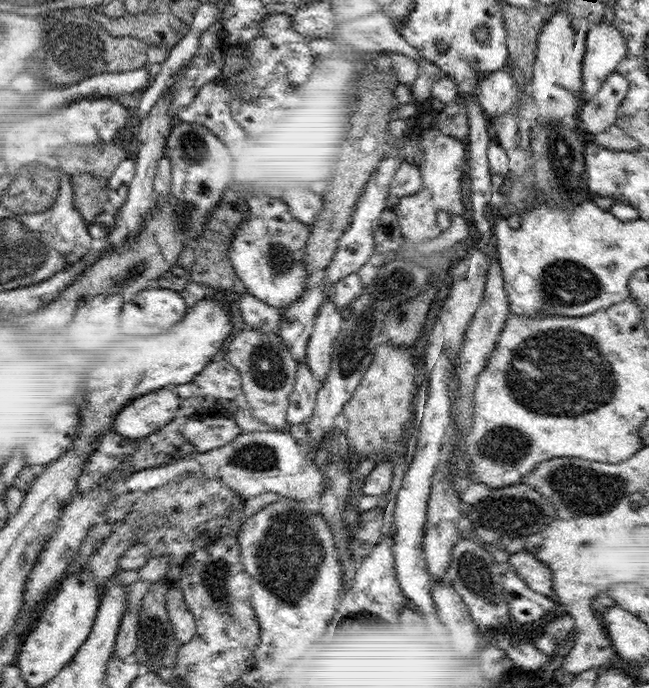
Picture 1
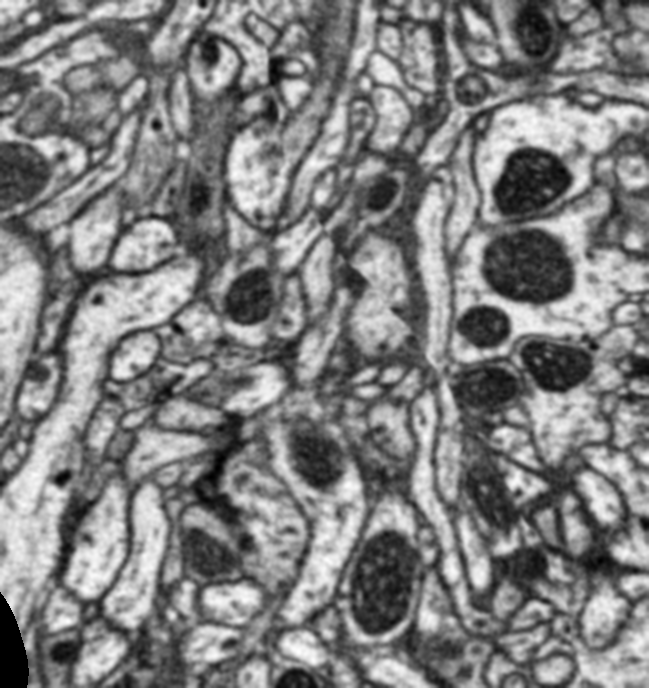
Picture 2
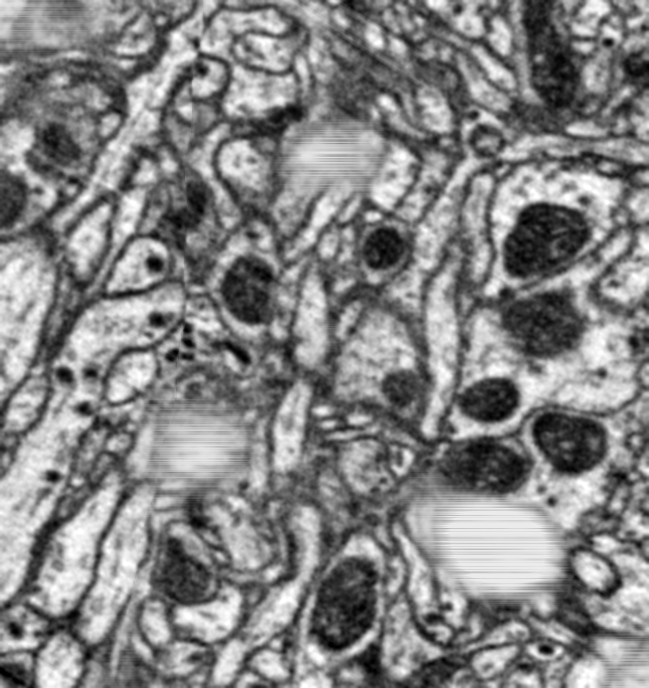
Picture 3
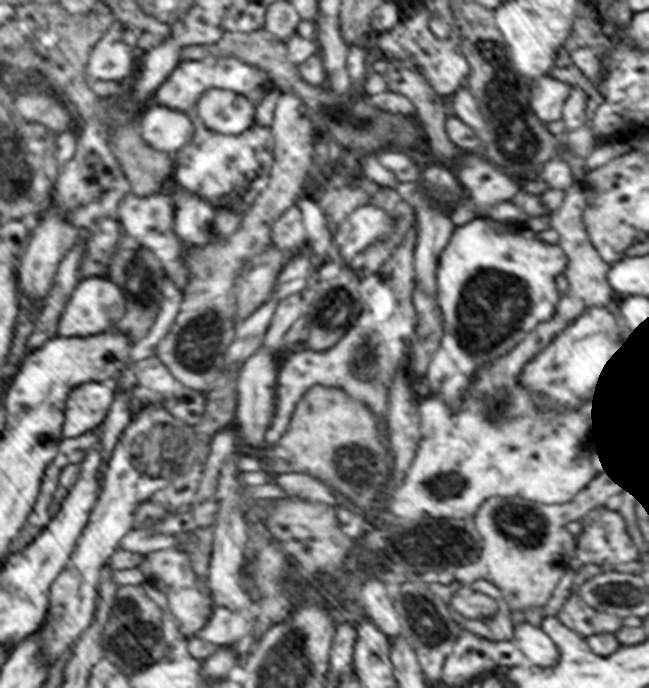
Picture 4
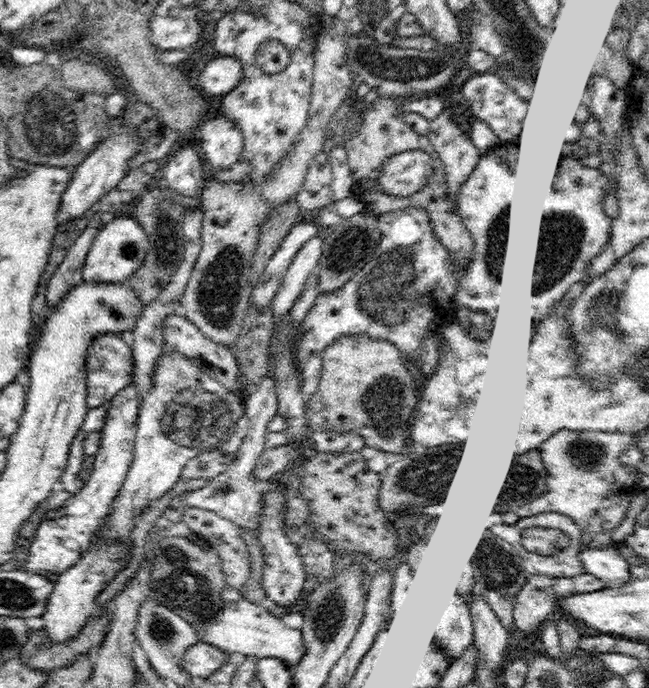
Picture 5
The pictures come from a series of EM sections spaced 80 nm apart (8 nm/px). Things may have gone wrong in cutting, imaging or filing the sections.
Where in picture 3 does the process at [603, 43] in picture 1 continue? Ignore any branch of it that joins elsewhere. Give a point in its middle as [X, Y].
[585, 23]

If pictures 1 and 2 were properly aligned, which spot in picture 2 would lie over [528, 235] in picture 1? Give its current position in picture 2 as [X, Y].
[498, 133]

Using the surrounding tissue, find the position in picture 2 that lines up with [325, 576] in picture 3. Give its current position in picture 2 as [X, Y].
[355, 557]

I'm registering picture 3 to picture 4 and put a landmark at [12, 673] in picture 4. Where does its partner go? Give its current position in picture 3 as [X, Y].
[61, 636]

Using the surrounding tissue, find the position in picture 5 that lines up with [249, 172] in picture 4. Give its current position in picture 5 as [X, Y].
[286, 112]

